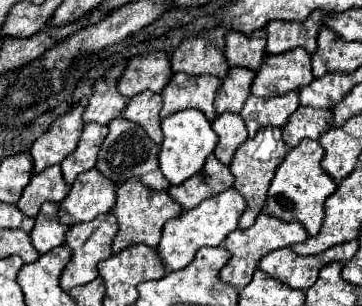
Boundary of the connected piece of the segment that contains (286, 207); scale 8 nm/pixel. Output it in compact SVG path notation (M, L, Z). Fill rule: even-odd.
M303 139L279 163L265 201L265 211L271 217L277 217L281 221L297 221L307 229L309 235L317 235L317 231L321 229L325 217L323 203L337 187L337 183L321 169L319 165L321 159L323 159L323 147L319 145L319 141Z

